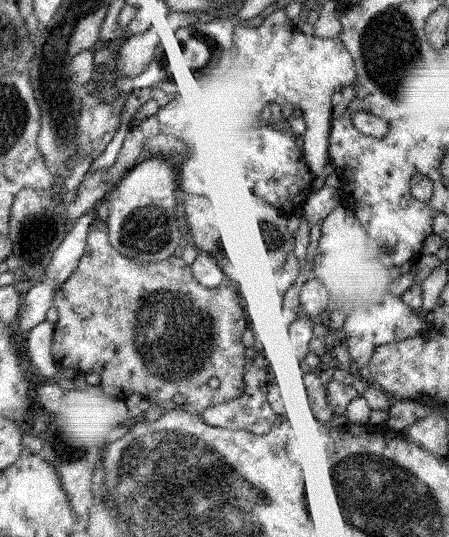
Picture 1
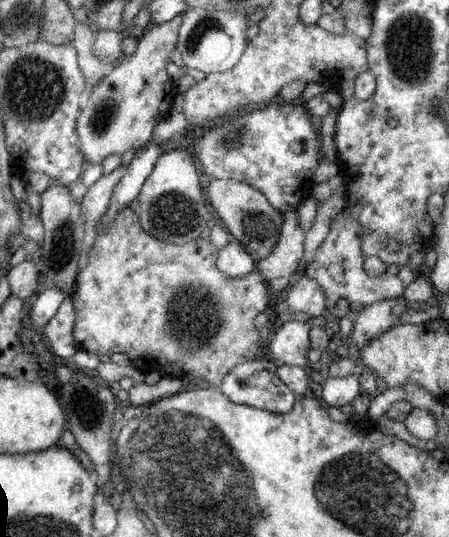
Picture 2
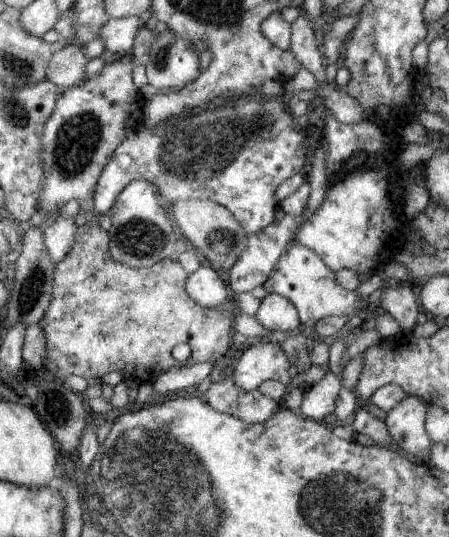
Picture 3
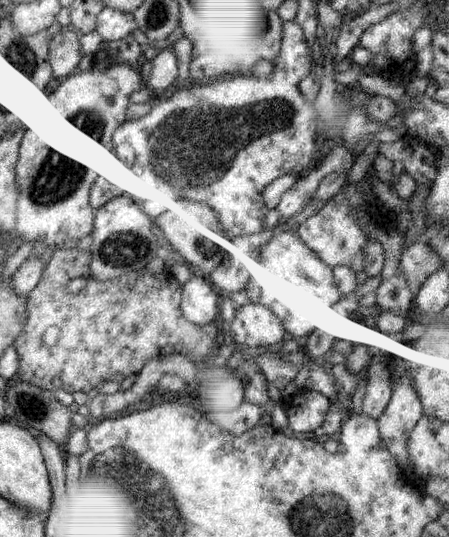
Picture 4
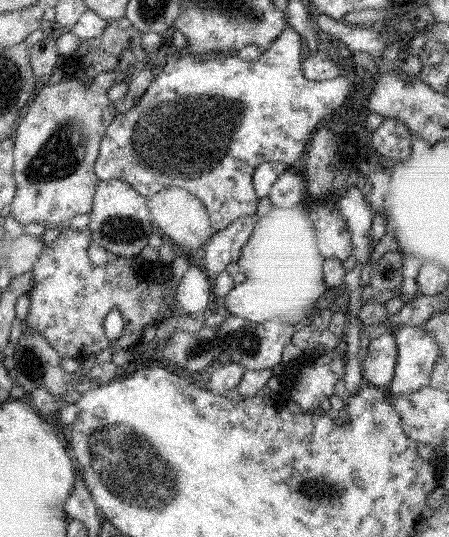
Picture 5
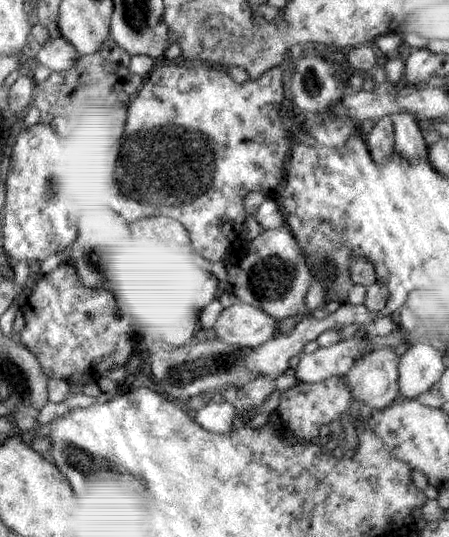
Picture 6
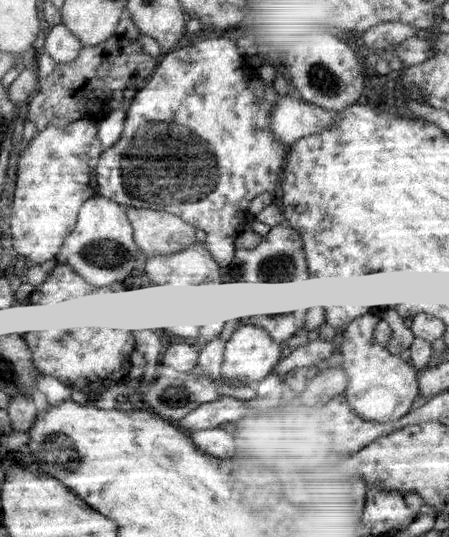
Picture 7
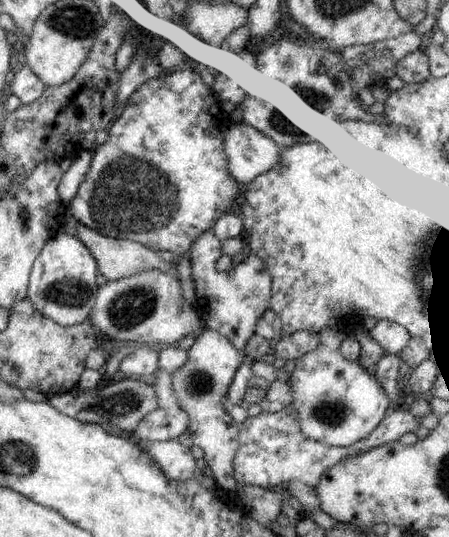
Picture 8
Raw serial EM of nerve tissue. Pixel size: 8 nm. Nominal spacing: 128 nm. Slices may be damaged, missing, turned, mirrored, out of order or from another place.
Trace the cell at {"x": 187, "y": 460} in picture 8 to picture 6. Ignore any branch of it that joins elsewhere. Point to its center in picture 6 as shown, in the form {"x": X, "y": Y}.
{"x": 216, "y": 417}

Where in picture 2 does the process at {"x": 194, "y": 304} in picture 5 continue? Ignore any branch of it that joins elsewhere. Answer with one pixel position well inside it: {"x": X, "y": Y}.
{"x": 233, "y": 260}

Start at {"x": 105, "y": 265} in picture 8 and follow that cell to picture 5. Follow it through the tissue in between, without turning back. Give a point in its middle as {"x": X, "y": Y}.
{"x": 180, "y": 218}

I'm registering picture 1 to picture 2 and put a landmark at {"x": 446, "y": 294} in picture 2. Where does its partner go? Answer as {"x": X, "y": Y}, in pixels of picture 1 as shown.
{"x": 436, "y": 299}

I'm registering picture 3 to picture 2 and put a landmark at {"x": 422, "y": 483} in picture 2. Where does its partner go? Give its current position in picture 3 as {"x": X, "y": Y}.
{"x": 410, "y": 491}

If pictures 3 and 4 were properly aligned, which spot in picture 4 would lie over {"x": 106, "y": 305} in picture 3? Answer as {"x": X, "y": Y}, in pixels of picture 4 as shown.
{"x": 98, "y": 318}

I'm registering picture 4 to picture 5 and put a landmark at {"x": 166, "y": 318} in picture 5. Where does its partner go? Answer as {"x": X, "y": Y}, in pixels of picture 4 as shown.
{"x": 164, "y": 337}

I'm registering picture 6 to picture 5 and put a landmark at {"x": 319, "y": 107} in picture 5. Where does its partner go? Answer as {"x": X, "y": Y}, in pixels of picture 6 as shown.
{"x": 308, "y": 129}

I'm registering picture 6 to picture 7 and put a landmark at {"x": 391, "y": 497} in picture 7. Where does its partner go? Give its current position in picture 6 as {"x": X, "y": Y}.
{"x": 388, "y": 483}

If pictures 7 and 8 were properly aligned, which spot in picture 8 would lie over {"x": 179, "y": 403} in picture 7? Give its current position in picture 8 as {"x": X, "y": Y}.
{"x": 145, "y": 405}

